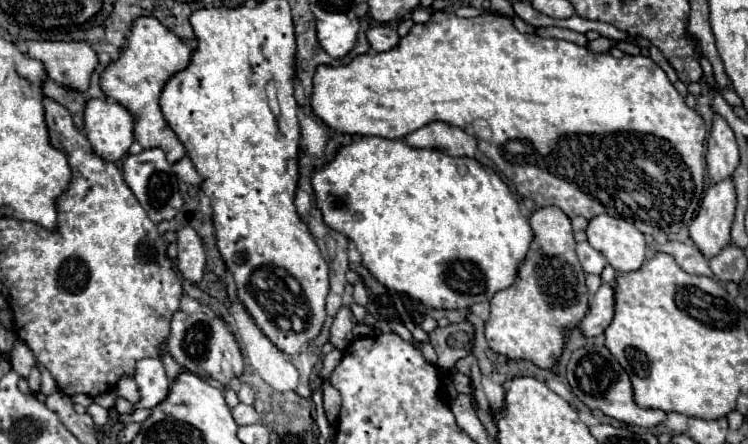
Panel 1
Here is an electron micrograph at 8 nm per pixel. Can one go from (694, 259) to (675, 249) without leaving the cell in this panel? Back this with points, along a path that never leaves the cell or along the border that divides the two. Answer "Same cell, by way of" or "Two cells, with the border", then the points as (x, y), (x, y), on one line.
Same cell, by way of (692, 250)

